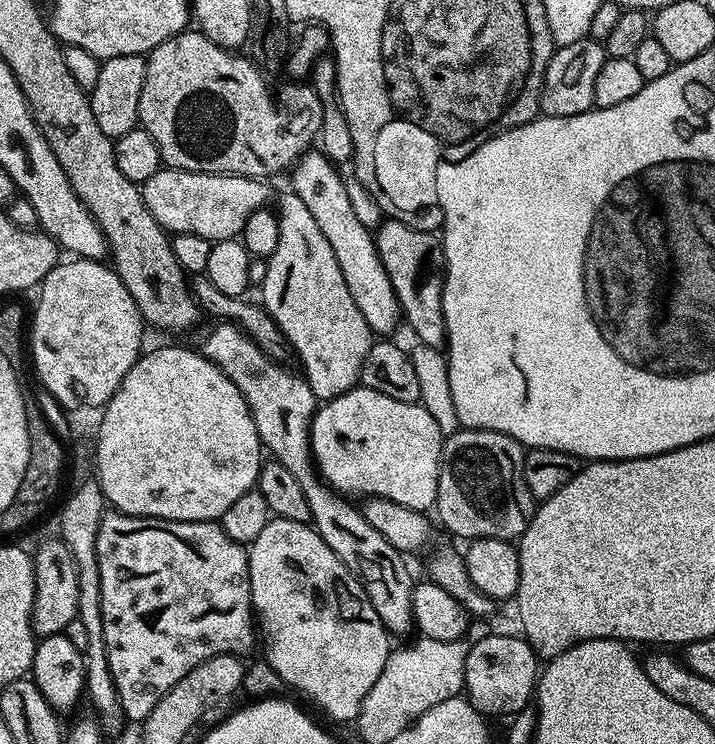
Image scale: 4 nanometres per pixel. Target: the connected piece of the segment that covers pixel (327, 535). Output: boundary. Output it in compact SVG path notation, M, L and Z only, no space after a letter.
M216 322L212 329L204 336L204 341L198 345L198 351L212 364L217 364L223 372L230 378L230 382L234 382L234 386L238 386L238 390L242 394L242 398L248 404L248 409L252 415L252 421L256 427L256 432L260 435L261 445L270 451L271 459L286 466L294 479L300 485L302 494L310 508L312 515L311 523L314 525L316 532L326 542L326 546L330 546L330 550L334 550L334 554L338 554L338 558L346 565L351 572L356 573L357 580L364 588L364 592L370 598L370 606L374 606L374 610L378 614L378 618L384 623L385 629L389 633L404 636L409 631L413 631L412 623L412 589L414 587L414 579L408 573L408 568L404 565L405 557L394 546L390 546L390 542L386 542L386 538L382 538L382 534L378 534L378 530L374 530L374 526L370 526L370 522L366 522L363 511L359 507L356 508L351 499L345 498L343 495L337 494L333 489L329 488L323 480L320 479L316 466L312 458L312 418L316 414L318 401L315 394L310 390L307 380L303 375L291 372L290 369L284 368L283 363L270 359L261 348L253 342L253 340L242 331L236 324L227 322Z

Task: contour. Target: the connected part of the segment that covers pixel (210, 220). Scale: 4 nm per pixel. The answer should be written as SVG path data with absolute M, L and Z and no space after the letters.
M164 166L142 185L142 191L150 214L154 214L165 232L189 232L215 242L239 237L252 212L269 203L264 184L267 183L263 179L251 176L180 172Z

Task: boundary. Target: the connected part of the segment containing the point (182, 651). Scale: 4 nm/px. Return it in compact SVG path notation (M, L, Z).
M108 510L105 511L98 530L96 553L100 567L104 641L108 651L114 686L120 699L120 708L129 721L131 719L136 722L144 721L150 714L150 710L154 710L154 706L158 706L160 699L178 682L182 682L182 678L186 678L186 674L190 674L190 670L194 670L194 666L198 666L202 661L209 660L211 656L221 656L222 654L243 657L244 652L251 650L254 609L252 606L252 587L248 577L248 548L228 537L219 523L210 520L159 520L153 516L131 516L125 512Z

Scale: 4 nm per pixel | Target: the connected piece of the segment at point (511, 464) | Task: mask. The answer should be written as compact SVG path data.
M465 428L453 436L445 435L440 446L440 477L434 512L456 536L468 536L469 541L478 539L502 539L519 541L532 521L534 501L522 478L525 449L514 438L488 428Z

